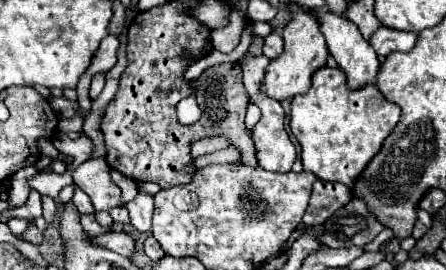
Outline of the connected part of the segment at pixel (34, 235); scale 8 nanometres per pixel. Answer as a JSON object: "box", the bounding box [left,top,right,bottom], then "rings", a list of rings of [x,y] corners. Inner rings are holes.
{"box":[17,224,43,246],"rings":[[[29,224],[27,230],[25,230],[23,234],[19,234],[17,238],[19,238],[19,240],[25,240],[25,242],[29,242],[29,244],[33,244],[33,246],[39,246],[39,244],[43,242],[43,232],[41,232],[35,224]]]}

